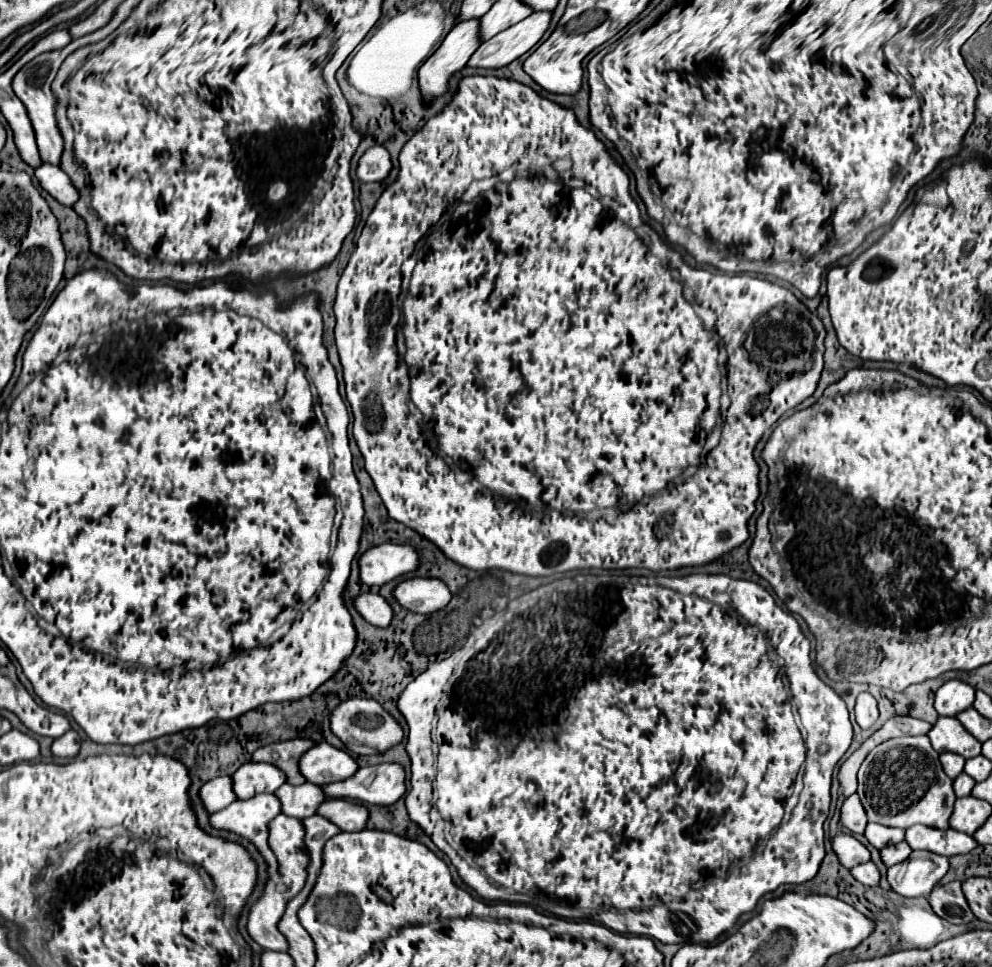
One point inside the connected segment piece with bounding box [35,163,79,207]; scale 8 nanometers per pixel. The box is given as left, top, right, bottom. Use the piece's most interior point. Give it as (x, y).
(53, 180)

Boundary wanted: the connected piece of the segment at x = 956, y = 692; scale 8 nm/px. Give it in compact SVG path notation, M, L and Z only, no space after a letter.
M957 679L943 683L935 693L935 709L939 715L945 717L955 717L957 713L969 709L973 701L975 701L975 689Z

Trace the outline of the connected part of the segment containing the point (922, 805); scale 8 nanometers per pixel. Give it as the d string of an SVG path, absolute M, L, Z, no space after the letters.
M917 735L917 737L897 737L897 739L889 739L881 745L877 745L863 761L861 769L859 769L859 787L857 787L857 795L867 811L869 821L873 823L881 823L885 827L901 827L907 829L911 825L905 823L921 823L927 827L935 827L945 831L949 825L949 817L953 811L953 803L955 803L955 793L951 787L951 779L943 773L943 767L939 763L939 753L933 751L927 735Z

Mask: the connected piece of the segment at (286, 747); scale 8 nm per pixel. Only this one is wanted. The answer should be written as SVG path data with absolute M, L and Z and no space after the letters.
M291 739L283 743L271 743L265 747L259 747L251 761L255 763L271 763L277 769L281 769L287 775L289 785L301 785L305 783L305 777L299 773L299 757L313 747L311 739Z

